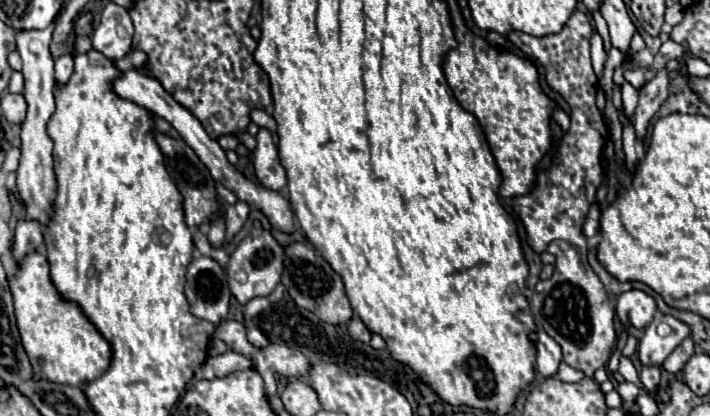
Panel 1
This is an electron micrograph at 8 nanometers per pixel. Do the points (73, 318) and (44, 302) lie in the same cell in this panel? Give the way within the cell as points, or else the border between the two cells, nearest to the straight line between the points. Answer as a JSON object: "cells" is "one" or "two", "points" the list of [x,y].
{"cells":"one","points":[[55,315]]}

